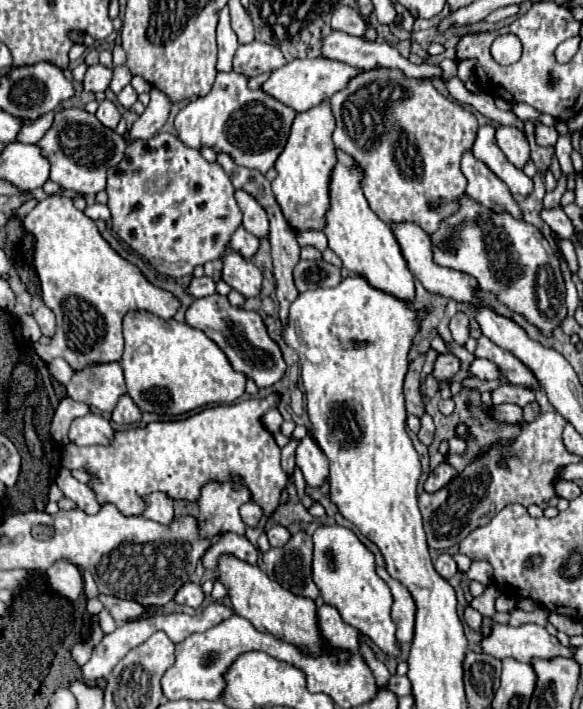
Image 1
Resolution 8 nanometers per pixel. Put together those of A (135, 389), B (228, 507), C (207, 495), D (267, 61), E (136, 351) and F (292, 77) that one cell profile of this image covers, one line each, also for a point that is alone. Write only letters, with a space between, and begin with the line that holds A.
A E
B C
D
F

